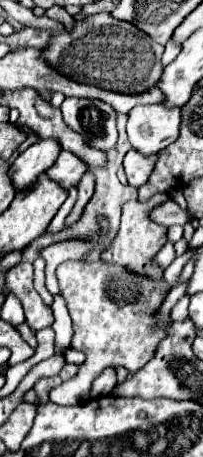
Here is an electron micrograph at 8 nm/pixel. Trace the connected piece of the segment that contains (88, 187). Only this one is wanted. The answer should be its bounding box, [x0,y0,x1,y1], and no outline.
[65,173,95,227]

